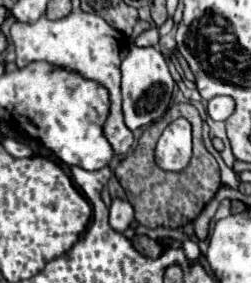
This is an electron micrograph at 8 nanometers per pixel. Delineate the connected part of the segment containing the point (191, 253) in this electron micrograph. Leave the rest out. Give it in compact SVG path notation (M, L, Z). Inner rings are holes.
M184 241L184 245L182 245L182 249L184 249L184 255L186 255L186 259L190 261L190 263L198 263L200 261L200 249L198 249L198 243L194 243L194 241Z

